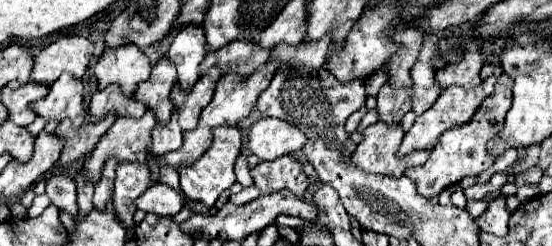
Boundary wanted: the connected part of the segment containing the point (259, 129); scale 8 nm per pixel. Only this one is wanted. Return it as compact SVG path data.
M271 117L255 121L247 129L247 139L251 153L255 153L261 161L273 161L299 151L305 145L305 135L297 127Z

